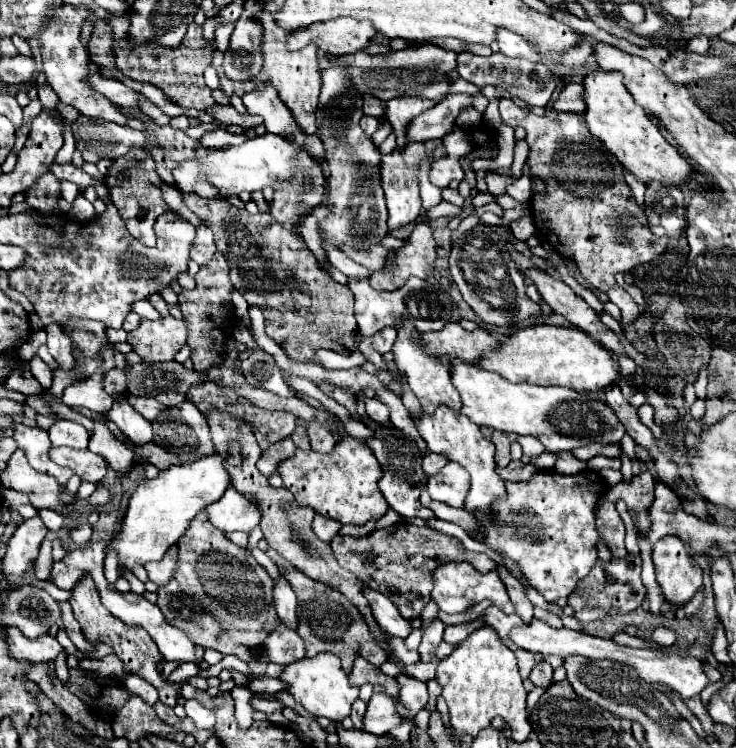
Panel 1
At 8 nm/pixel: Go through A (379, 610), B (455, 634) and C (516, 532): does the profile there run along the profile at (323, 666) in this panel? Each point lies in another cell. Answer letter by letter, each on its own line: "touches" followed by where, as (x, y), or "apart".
A: apart
B: apart
C: apart

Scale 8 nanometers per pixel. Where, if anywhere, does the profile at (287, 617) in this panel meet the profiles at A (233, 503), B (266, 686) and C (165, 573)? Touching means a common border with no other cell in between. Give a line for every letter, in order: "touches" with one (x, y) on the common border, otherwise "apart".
A: apart
B: apart
C: apart

